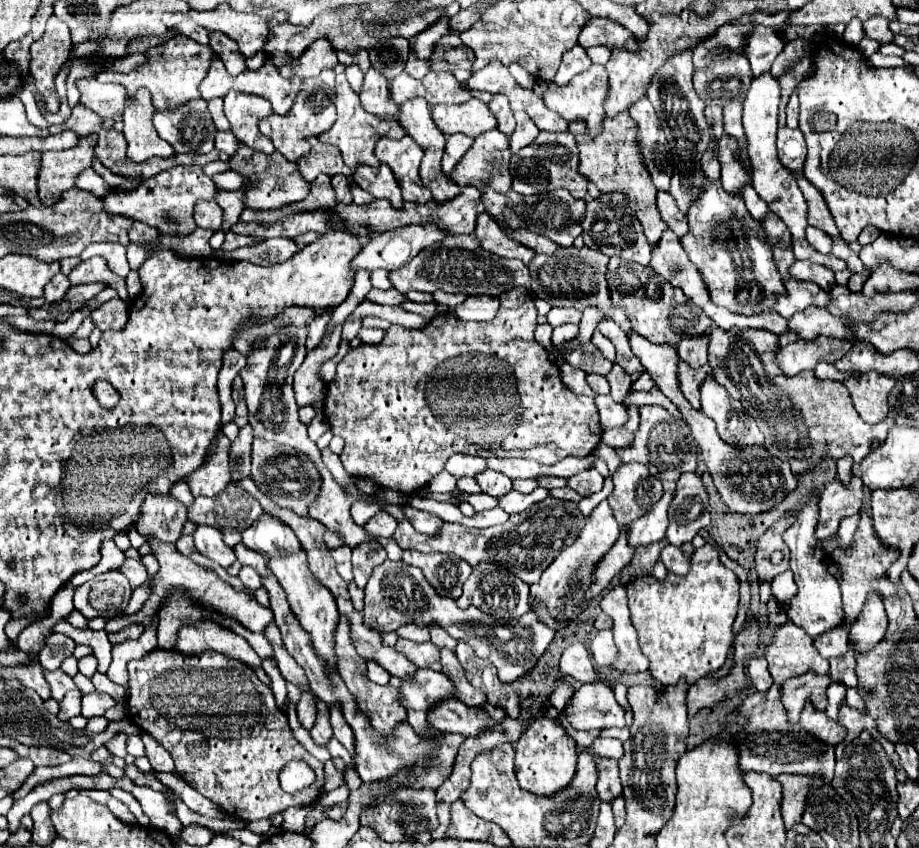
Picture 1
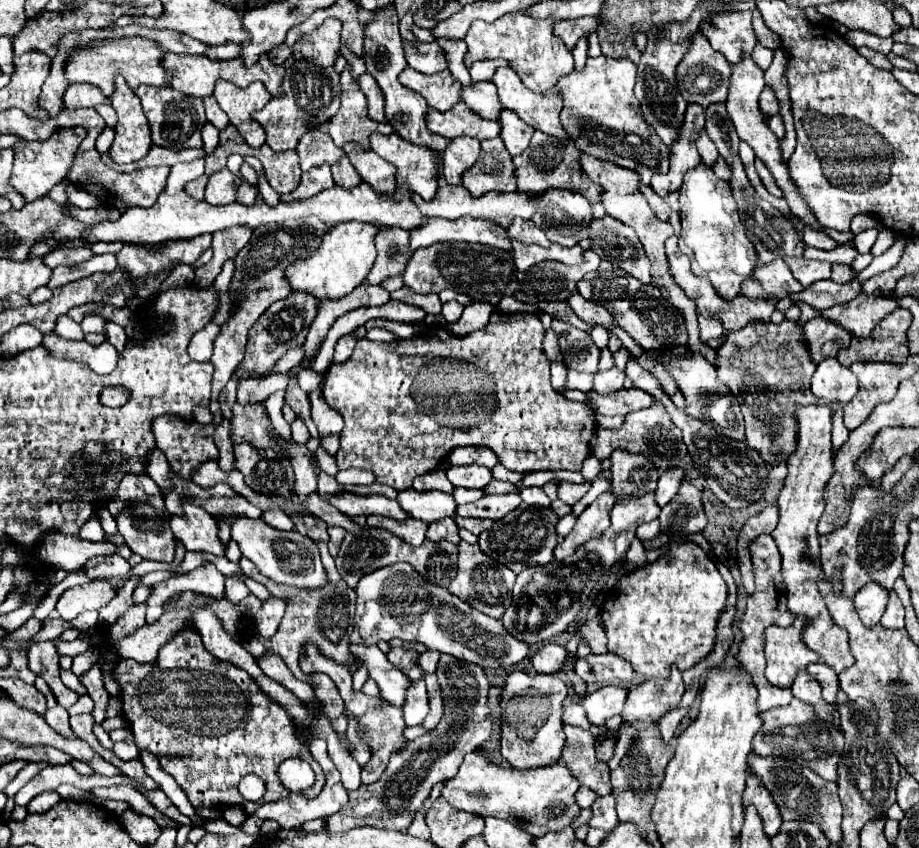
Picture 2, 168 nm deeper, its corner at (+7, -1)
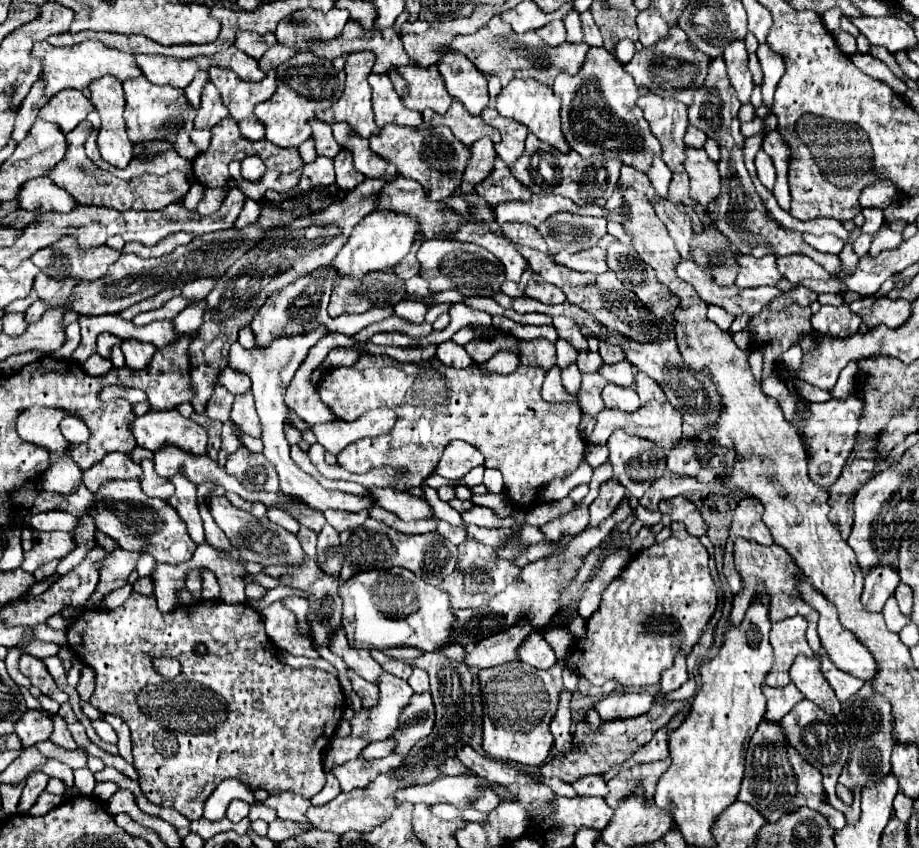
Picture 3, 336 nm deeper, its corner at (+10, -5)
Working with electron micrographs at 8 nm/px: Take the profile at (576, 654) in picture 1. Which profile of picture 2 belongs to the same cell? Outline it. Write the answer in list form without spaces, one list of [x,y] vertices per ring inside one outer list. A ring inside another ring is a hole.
[[[545,644],[531,656],[531,664],[541,674],[557,674],[565,662],[565,656],[567,656],[567,650],[563,646]]]

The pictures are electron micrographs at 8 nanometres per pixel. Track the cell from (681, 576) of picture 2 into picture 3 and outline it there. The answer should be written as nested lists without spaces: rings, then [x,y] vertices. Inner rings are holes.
[[[672,522],[672,534],[662,544],[644,548],[622,574],[602,592],[599,608],[588,618],[586,640],[576,640],[568,652],[570,670],[586,676],[594,686],[614,678],[622,686],[658,684],[660,672],[670,668],[678,652],[692,652],[692,646],[706,632],[718,606],[718,588],[708,568],[708,552],[696,536],[690,536],[680,522]]]

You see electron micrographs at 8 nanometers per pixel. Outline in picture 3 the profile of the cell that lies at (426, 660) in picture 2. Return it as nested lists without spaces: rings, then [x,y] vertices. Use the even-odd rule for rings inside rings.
[[[414,666],[414,668],[412,668],[412,676],[408,678],[408,684],[412,686],[412,690],[414,690],[416,694],[426,692],[426,690],[428,690],[428,674],[426,674],[422,668]]]

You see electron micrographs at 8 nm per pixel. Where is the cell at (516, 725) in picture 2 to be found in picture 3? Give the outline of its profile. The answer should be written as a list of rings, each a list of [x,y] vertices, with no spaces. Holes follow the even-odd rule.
[[[514,660],[496,668],[480,670],[480,688],[484,700],[484,750],[490,758],[514,764],[520,768],[542,766],[554,746],[550,732],[552,716],[560,702],[562,668],[556,664],[548,670],[528,668],[528,664]]]

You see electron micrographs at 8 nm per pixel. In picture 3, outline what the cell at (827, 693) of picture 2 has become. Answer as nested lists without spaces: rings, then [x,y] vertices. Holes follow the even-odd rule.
[[[820,656],[820,670],[824,674],[824,678],[828,680],[828,684],[832,686],[832,690],[836,692],[838,700],[844,702],[848,700],[854,692],[858,692],[858,688],[862,688],[866,682],[860,680],[860,678],[854,678],[854,676],[848,676],[846,672],[840,672],[830,660],[828,656]]]

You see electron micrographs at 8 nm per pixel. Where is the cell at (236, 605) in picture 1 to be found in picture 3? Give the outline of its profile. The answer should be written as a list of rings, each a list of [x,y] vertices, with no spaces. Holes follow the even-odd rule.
[[[112,480],[112,484],[104,484],[104,488],[100,488],[96,494],[96,502],[96,528],[114,538],[124,550],[138,550],[142,554],[146,552],[152,554],[156,562],[172,565],[186,562],[194,554],[196,546],[192,544],[184,522],[180,516],[176,516],[176,510],[160,498],[146,496],[138,480]],[[166,542],[172,542],[174,548],[168,548]]]

